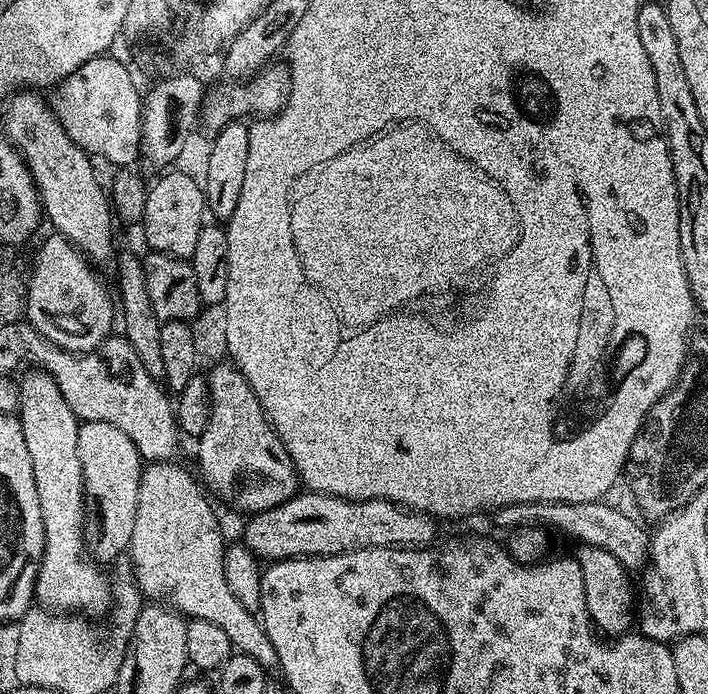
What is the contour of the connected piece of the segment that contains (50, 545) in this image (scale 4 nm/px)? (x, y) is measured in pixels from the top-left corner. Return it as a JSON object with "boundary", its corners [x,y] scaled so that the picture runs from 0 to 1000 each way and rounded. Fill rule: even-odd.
{"boundary":[[[35,535],[27,543],[25,558],[25,604],[31,631],[37,631],[37,648],[42,653],[42,677],[48,677],[48,706],[54,709],[62,765],[62,795],[51,821],[49,869],[78,885],[117,885],[127,890],[151,883],[154,831],[137,808],[121,800],[119,787],[119,696],[116,669],[110,666],[114,607],[109,605],[105,591],[99,591],[82,553],[66,536]]]}

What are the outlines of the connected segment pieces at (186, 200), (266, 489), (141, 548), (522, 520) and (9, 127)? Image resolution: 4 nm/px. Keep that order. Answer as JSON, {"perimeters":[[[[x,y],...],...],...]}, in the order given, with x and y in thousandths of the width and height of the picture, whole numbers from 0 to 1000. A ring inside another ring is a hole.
{"perimeters":[[[[237,248],[220,267],[208,272],[205,285],[203,346],[216,363],[236,369],[250,369],[266,375],[274,366],[274,353],[280,350],[280,337],[291,321],[291,295],[284,261],[260,248]]],[[[318,522],[291,536],[291,546],[297,586],[277,657],[282,661],[280,686],[292,707],[301,716],[312,715],[343,741],[373,738],[419,713],[427,697],[424,682],[343,539],[332,524]]],[[[215,666],[199,679],[195,735],[189,746],[189,769],[184,785],[192,841],[210,866],[236,867],[261,890],[291,890],[291,896],[304,896],[323,916],[333,939],[359,948],[359,954],[364,954],[376,965],[388,964],[393,958],[393,942],[376,914],[373,901],[357,883],[347,879],[347,873],[331,867],[331,856],[325,856],[325,844],[319,844],[319,777],[316,778],[315,769],[311,768],[311,755],[305,751],[304,735],[299,733],[301,722],[291,713],[278,687],[273,682],[271,687],[263,676],[253,674],[251,670],[249,666]]],[[[761,720],[760,723],[732,723],[730,726],[705,728],[694,739],[695,749],[706,761],[727,764],[732,761],[766,761],[781,764],[787,761],[814,778],[821,785],[833,790],[853,790],[864,795],[873,810],[888,821],[908,820],[915,810],[915,785],[918,782],[917,762],[910,762],[893,744],[886,744],[876,732],[859,726],[853,720],[833,723],[782,723]],[[701,738],[701,739],[699,739]]],[[[28,130],[10,146],[6,161],[4,195],[27,219],[40,249],[51,265],[61,310],[78,333],[96,344],[107,359],[123,369],[131,382],[143,383],[160,373],[160,298],[148,267],[136,255],[131,226],[107,209],[83,179],[75,151],[61,144],[51,130]]]]}

